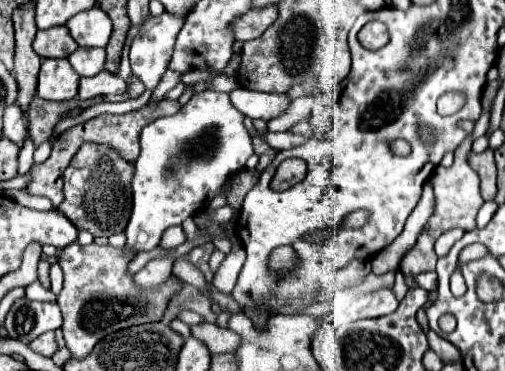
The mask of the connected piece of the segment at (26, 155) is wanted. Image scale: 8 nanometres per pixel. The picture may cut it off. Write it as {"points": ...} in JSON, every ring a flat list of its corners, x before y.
{"points":[[30,140,24,142,20,148,20,164,18,164,18,176,26,174,32,168,32,154,34,154,34,144]]}

